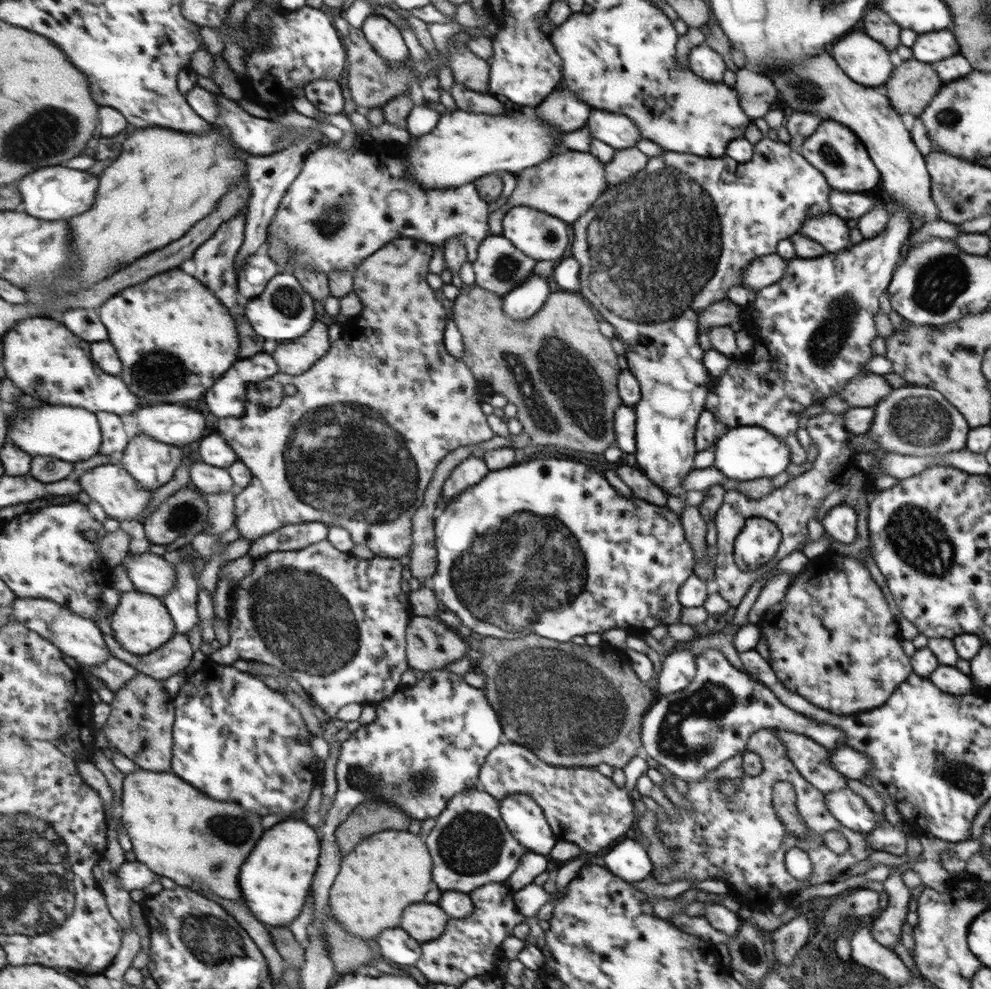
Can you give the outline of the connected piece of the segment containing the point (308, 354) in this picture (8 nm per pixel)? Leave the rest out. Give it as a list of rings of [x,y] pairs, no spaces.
[[[316,320],[309,332],[294,341],[278,344],[272,355],[282,373],[295,376],[311,370],[331,347],[327,324]]]

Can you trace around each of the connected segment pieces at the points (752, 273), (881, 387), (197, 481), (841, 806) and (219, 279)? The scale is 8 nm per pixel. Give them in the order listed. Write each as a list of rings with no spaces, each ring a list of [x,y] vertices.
[[[777,253],[755,258],[744,270],[740,285],[754,291],[765,288],[781,278],[788,261]]]
[[[872,372],[859,373],[857,377],[850,380],[849,384],[842,390],[839,397],[849,407],[873,407],[878,405],[879,400],[887,398],[891,387],[885,383],[881,374]]]
[[[204,461],[190,466],[190,479],[204,495],[240,490],[227,469],[218,468]]]
[[[849,788],[823,794],[826,807],[843,826],[858,833],[867,833],[879,823],[879,814],[871,811],[864,800]]]
[[[248,206],[231,220],[224,222],[217,232],[205,244],[202,244],[194,254],[196,271],[194,277],[198,278],[212,293],[219,296],[219,300],[231,310],[233,316],[241,316],[239,306],[238,275],[236,274],[236,256],[246,239],[246,222],[248,219]]]

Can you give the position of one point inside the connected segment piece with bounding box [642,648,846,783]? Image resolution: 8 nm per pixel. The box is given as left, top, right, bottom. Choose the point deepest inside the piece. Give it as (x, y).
(691, 732)

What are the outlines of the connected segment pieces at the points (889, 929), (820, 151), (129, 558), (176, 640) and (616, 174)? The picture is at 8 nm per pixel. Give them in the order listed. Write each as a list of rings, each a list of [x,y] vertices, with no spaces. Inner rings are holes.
[[[899,865],[889,867],[892,871],[887,874],[883,883],[884,892],[887,893],[887,907],[874,917],[870,923],[870,933],[877,945],[892,951],[900,941],[901,924],[907,914],[907,905],[910,900],[909,889],[903,884],[903,873],[895,871]]]
[[[834,120],[821,121],[798,148],[799,153],[815,170],[825,177],[830,188],[839,192],[863,192],[873,188],[879,182],[879,174],[874,161],[870,158],[865,144],[854,131],[843,123]]]
[[[151,552],[127,555],[122,562],[126,566],[131,585],[142,593],[156,597],[166,596],[178,580],[178,571],[165,558]]]
[[[177,632],[169,642],[149,654],[133,654],[125,650],[113,634],[103,634],[103,638],[112,656],[131,666],[138,673],[163,682],[185,670],[195,654],[189,636],[181,632]]]
[[[635,147],[614,149],[611,160],[604,164],[604,167],[607,166],[607,168],[605,168],[607,183],[609,184],[609,182],[611,182],[609,185],[615,185],[627,180],[629,176],[635,174],[645,166],[647,159],[648,158],[645,158],[645,155]]]

